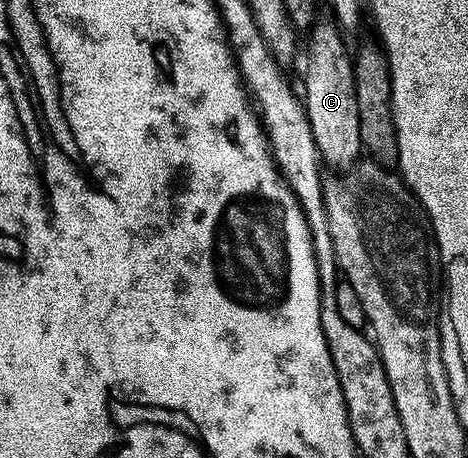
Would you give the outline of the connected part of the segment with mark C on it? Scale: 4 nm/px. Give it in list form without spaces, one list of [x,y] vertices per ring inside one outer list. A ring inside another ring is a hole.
[[[332,19],[317,20],[312,26],[307,34],[308,66],[304,69],[304,93],[302,89],[304,114],[314,135],[316,150],[320,152],[323,164],[333,165],[336,171],[347,170],[362,157],[354,57],[350,49],[348,53],[343,35],[341,26]]]

